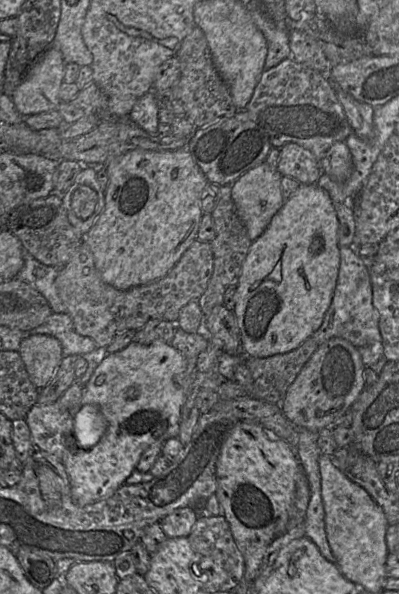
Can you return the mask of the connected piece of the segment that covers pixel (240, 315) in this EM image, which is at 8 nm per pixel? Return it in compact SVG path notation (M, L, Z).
M302 184L285 200L265 231L252 242L241 268L233 312L237 318L246 358L264 358L287 353L312 337L322 325L331 305L339 266L338 218L334 204L328 192L317 184Z

